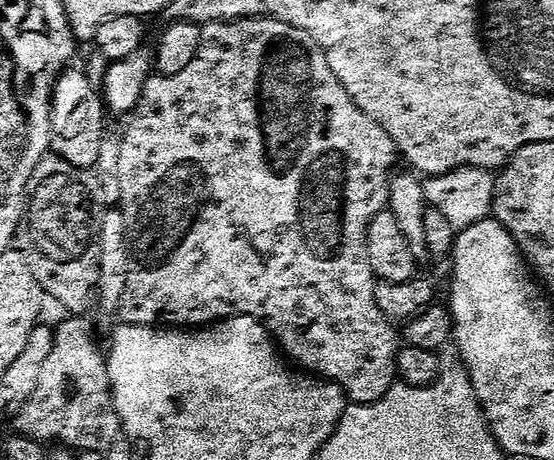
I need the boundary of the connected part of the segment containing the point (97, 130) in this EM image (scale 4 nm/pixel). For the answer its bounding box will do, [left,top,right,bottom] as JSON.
[51,70,105,169]

